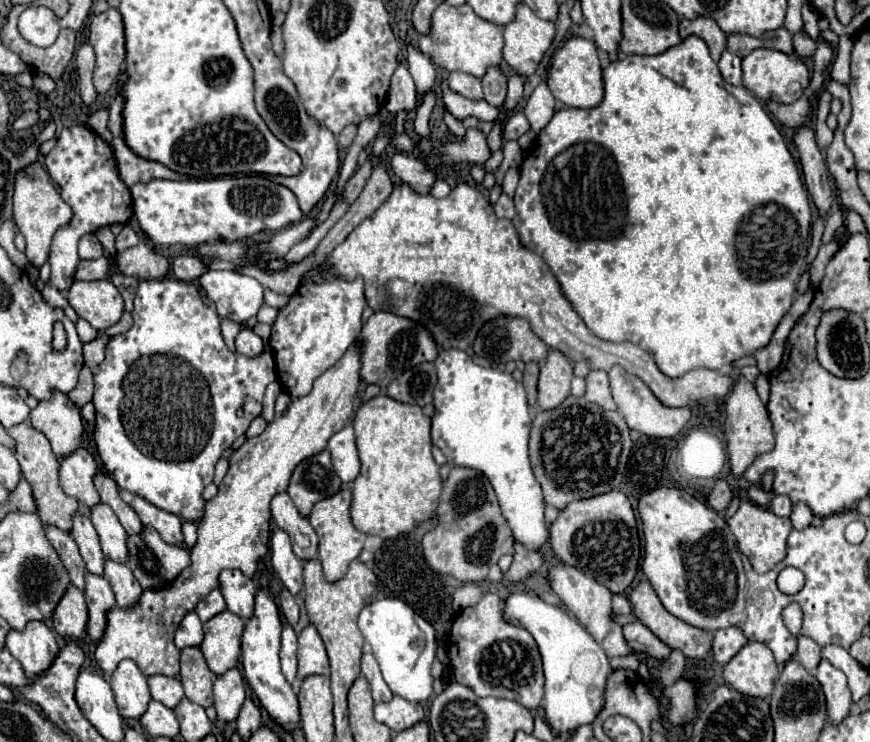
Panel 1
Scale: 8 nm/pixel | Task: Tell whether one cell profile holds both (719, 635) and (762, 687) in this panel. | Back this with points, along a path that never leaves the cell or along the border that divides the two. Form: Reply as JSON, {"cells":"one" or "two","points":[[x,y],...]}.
{"cells":"two","points":[[723,666],[726,665],[734,656],[736,656],[736,654],[740,652],[740,650],[744,646],[746,646],[746,644],[748,644],[749,641]]}

